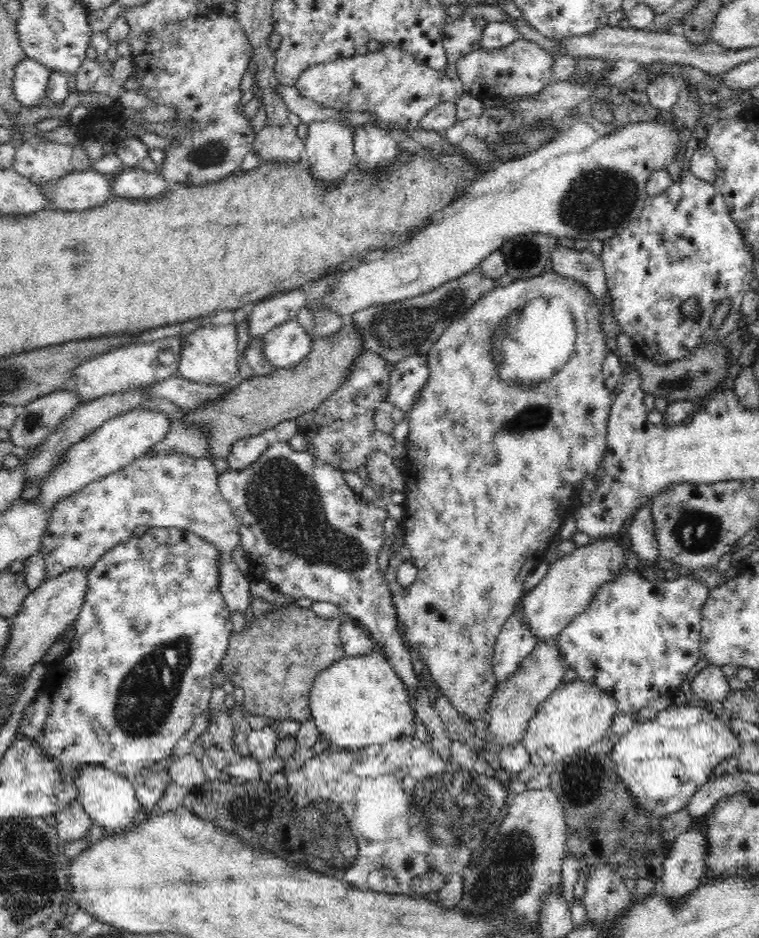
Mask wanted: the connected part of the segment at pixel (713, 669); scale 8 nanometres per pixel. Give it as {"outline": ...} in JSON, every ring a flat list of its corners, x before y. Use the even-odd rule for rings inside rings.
{"outline":[[708,664,691,682,692,692,709,703,722,703,731,691,721,667]]}

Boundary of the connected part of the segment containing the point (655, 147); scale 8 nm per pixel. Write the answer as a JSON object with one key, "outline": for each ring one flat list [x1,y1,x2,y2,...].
{"outline":[[644,118,644,120,640,122,631,122,618,126,615,131,613,130,610,134,601,136,598,138,598,140,596,140,596,142,594,142,594,144,592,144,592,146,588,146,588,148,585,148,580,152,569,152,568,154,561,154,560,156,549,158,544,166,531,171,531,173,528,176,525,176,522,180,512,181,510,184,508,184,508,186,506,186,506,188,502,188,502,190,488,192,488,194,484,194,484,196,480,196,480,198,470,201,470,204,466,204,464,208,460,209,460,212,456,212,454,216,448,217,446,220,438,222,438,224,426,226,426,228,416,234,416,236,414,236,410,242,404,243,400,248,396,248,396,250,391,249,383,258,378,258,378,260,374,260,367,264,361,263,357,270,348,271,347,273,342,274,339,282,332,287,332,290,330,290,328,294,326,294,327,296,323,299,323,306,321,308,332,310,340,317,348,320,352,314,356,314,360,312,360,310,364,310,364,308,370,308,370,306,378,306,380,304,385,306,390,302,402,302,406,299,420,296,421,294,439,288,446,282,458,279,459,277,470,273,472,270,478,269,484,259,491,256,492,252,498,251,500,248,502,248,504,241,510,240,510,238,520,234,527,234,531,236,534,234,534,232,538,232,542,235,555,237,558,240,562,238,574,238,589,242,595,239,600,241,610,239,611,237,614,237,622,228,624,228,627,223,634,220,640,214,640,212,642,212,646,199,649,197,645,185,650,178,650,174,658,170,666,169,666,166,668,166,668,164,670,164,670,162,676,158,676,154,680,152,679,148,680,144,682,144,682,140,684,140,685,137,688,139,689,134,690,132,683,130,681,126,679,126,676,130,676,127,674,127,672,124,664,123,664,121,660,120,657,121,654,119]]}

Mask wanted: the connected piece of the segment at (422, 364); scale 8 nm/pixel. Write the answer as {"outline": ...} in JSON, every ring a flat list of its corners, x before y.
{"outline":[[414,354,394,364,386,401,405,412,412,408,420,388,430,378,427,358,427,354]]}

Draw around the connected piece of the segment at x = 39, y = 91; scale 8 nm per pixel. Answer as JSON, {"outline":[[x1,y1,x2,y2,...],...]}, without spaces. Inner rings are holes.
{"outline":[[28,57,16,64,12,87,16,99,22,103,22,108,30,110,47,96,50,71,48,67]]}

